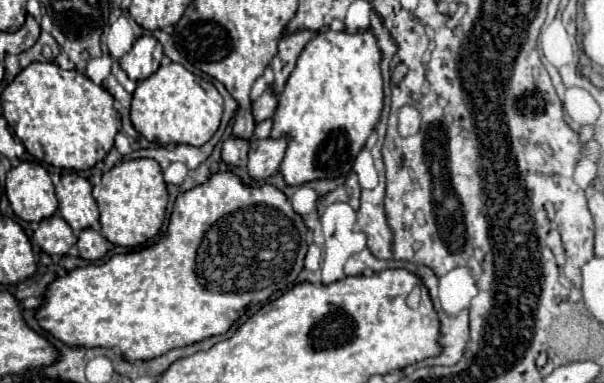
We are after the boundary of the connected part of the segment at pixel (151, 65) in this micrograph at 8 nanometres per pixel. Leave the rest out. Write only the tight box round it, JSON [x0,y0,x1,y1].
[120,34,162,82]

